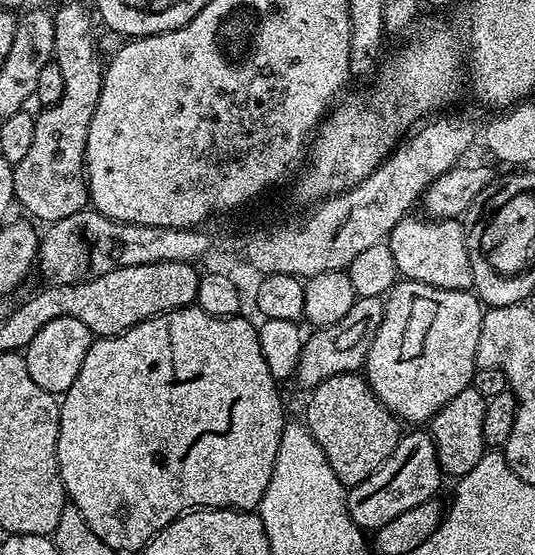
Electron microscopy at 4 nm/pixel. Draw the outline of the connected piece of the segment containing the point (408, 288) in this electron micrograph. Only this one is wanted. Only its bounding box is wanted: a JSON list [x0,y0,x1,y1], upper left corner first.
[364,279,483,423]

